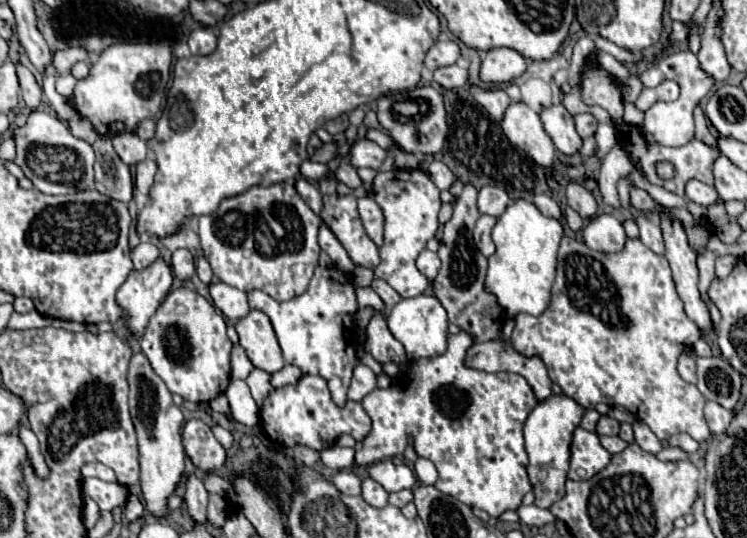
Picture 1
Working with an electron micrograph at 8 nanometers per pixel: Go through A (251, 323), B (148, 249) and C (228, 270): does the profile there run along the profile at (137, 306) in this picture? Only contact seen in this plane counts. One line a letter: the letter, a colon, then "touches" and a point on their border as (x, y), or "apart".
A: apart
B: touches (148, 265)
C: apart

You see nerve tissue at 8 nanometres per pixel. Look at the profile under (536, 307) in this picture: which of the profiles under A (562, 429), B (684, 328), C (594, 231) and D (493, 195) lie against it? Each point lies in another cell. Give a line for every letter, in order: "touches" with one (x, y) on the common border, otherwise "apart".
A: apart
B: touches (551, 286)
C: apart
D: touches (504, 209)

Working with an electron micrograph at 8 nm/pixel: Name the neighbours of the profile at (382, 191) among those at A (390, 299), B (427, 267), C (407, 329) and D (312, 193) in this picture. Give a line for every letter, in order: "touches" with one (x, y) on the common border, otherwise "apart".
A: touches (389, 285)
B: touches (418, 268)
C: touches (414, 296)
D: apart

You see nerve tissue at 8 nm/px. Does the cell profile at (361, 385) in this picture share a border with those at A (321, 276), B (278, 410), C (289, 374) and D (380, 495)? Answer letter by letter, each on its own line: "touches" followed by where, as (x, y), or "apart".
A: touches (350, 381)
B: touches (354, 400)
C: apart
D: apart

